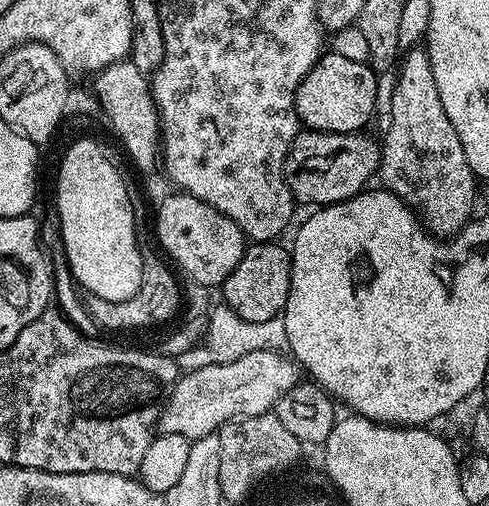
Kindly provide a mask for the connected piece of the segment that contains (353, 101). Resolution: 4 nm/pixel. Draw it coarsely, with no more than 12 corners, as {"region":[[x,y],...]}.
{"region":[[324,51],[297,86],[304,129],[366,129],[379,100],[370,63]]}

